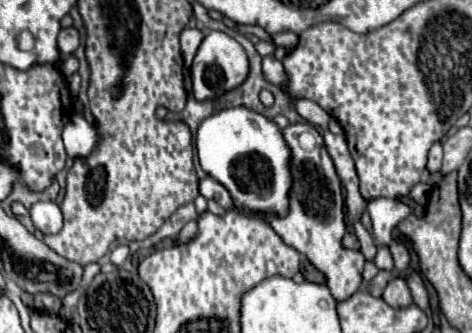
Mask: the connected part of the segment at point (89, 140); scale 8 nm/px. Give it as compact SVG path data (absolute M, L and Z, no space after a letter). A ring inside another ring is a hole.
M74 115L70 119L70 123L64 127L62 139L64 139L64 147L66 147L68 157L76 159L76 157L88 157L102 141L102 135L98 133L96 125L88 123L80 115Z

